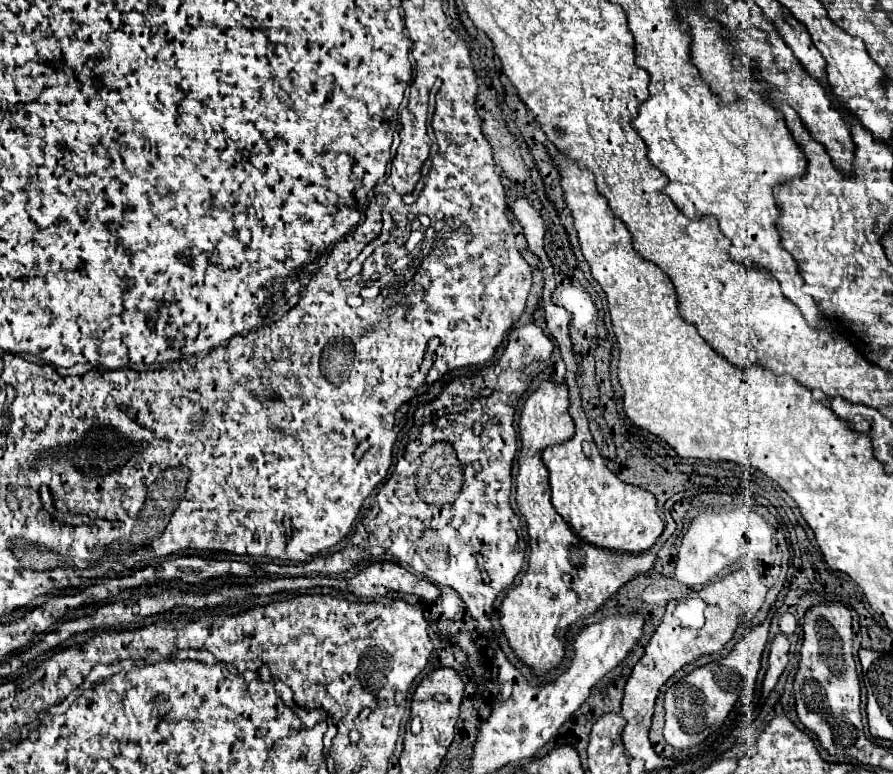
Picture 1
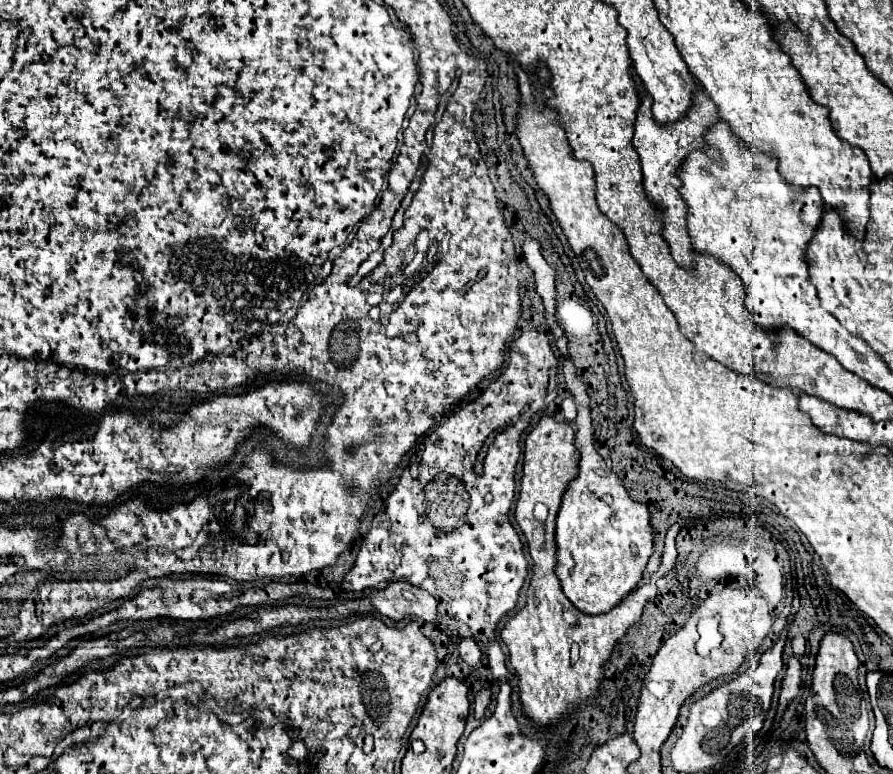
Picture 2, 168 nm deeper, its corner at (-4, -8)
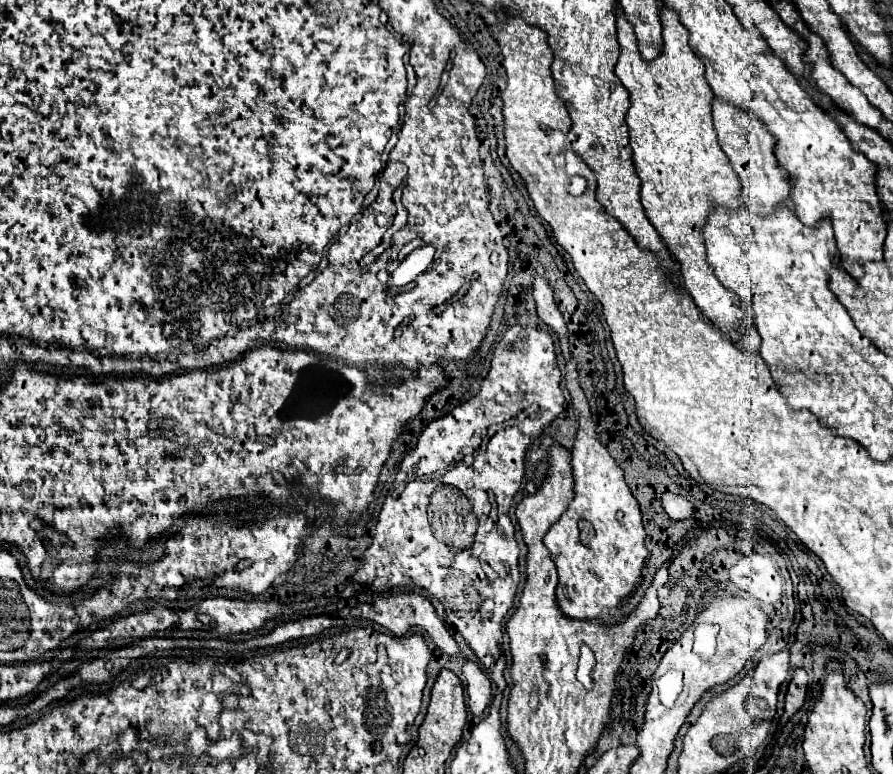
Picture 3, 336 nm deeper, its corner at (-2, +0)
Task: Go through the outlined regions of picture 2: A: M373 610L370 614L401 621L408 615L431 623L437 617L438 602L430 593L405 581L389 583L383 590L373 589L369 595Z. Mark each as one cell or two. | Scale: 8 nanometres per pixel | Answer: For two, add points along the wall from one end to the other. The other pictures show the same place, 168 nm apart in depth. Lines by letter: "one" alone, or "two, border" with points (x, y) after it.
A: one

